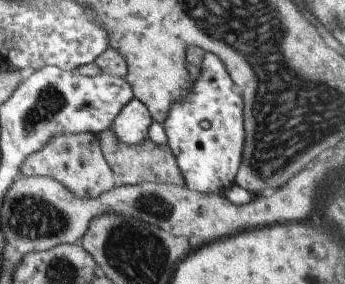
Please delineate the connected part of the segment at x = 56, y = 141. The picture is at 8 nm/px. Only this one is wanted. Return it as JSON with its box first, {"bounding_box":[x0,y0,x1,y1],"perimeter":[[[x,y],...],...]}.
{"bounding_box":[19,134,112,198],"perimeter":[[[59,134],[37,152],[30,154],[19,167],[22,176],[54,178],[79,198],[97,198],[112,189],[112,172],[102,157],[94,134]]]}

